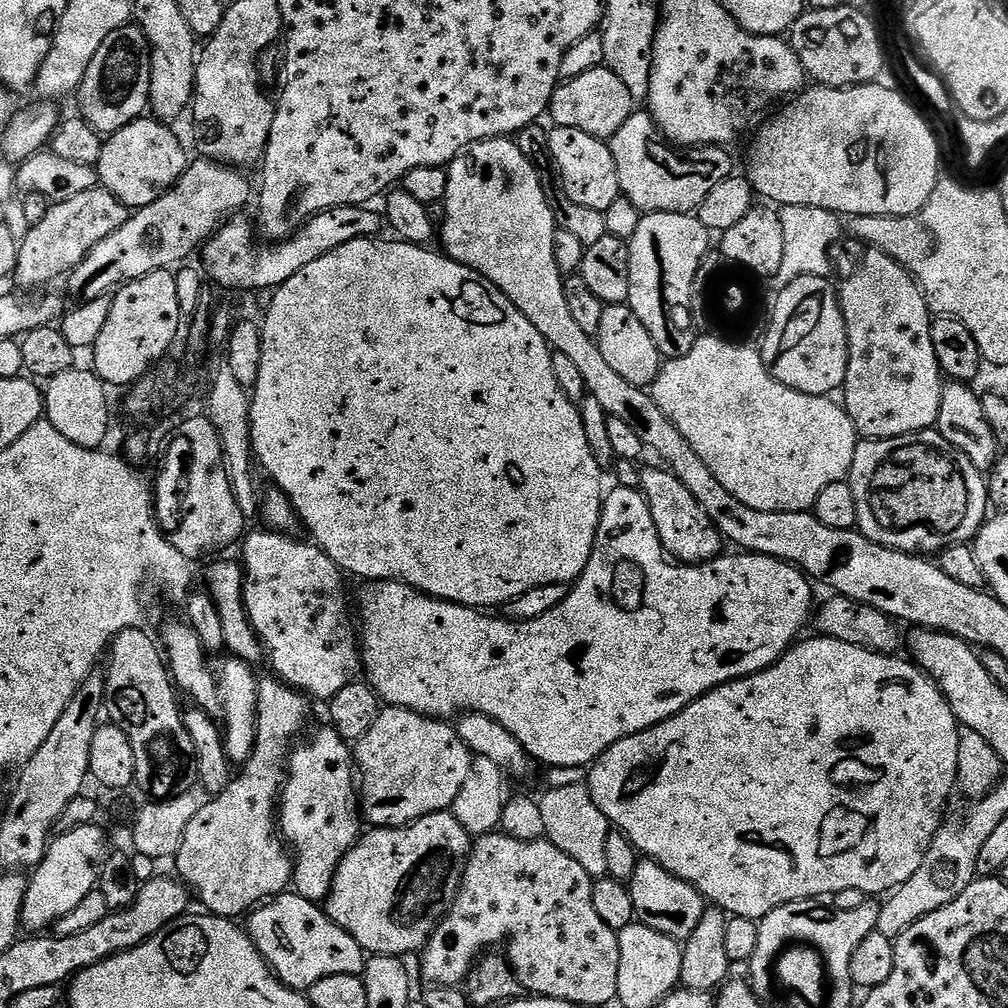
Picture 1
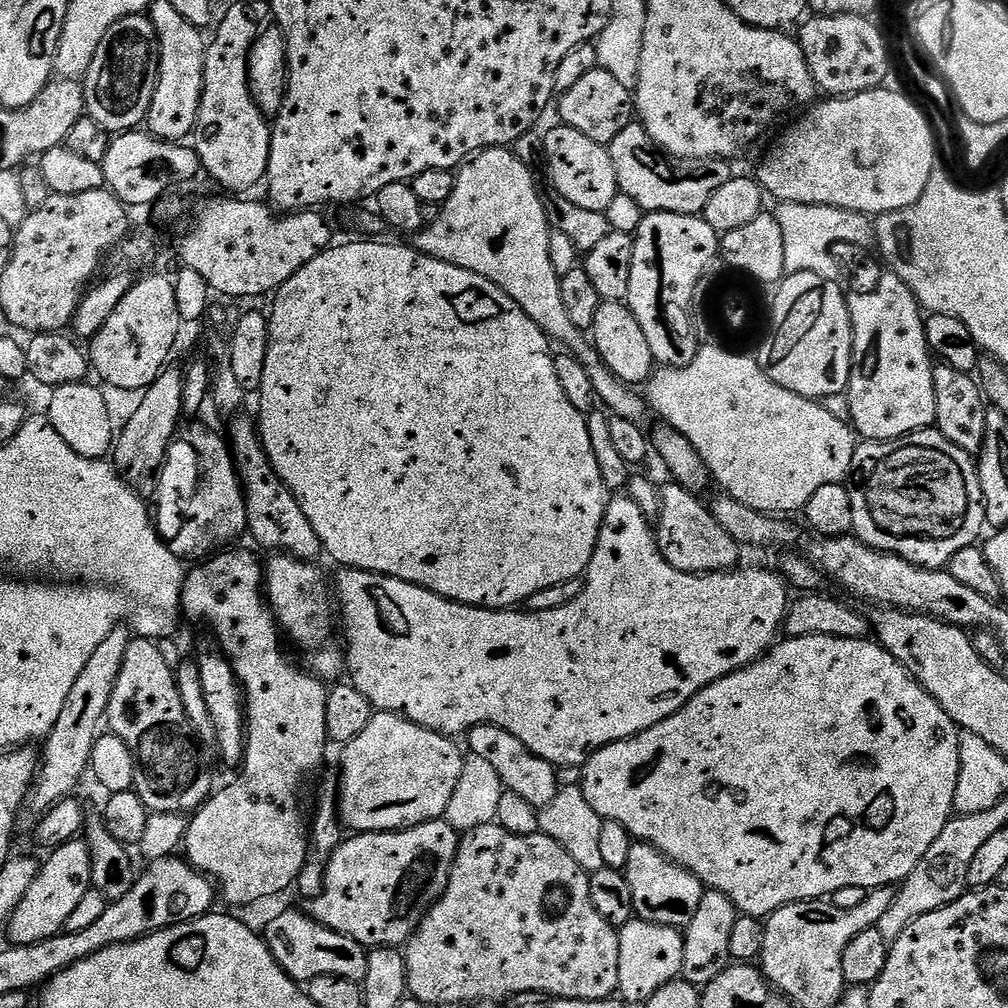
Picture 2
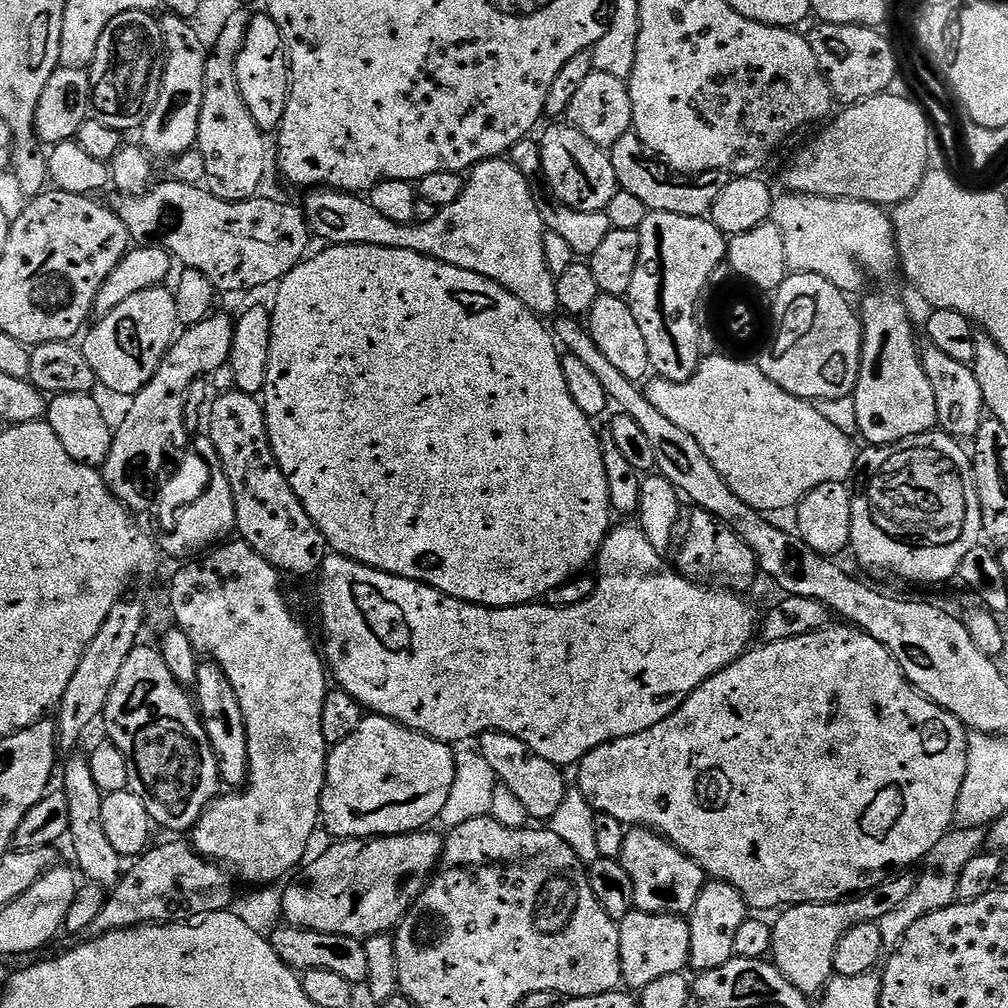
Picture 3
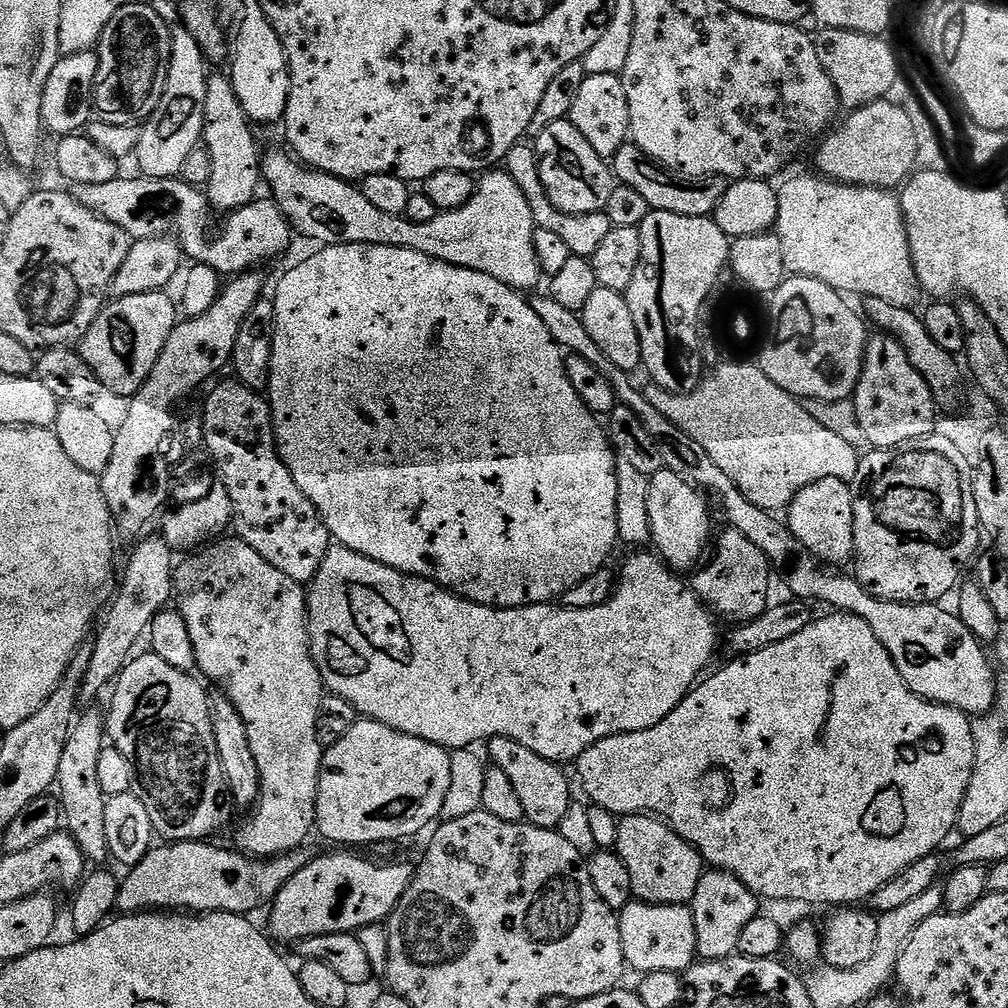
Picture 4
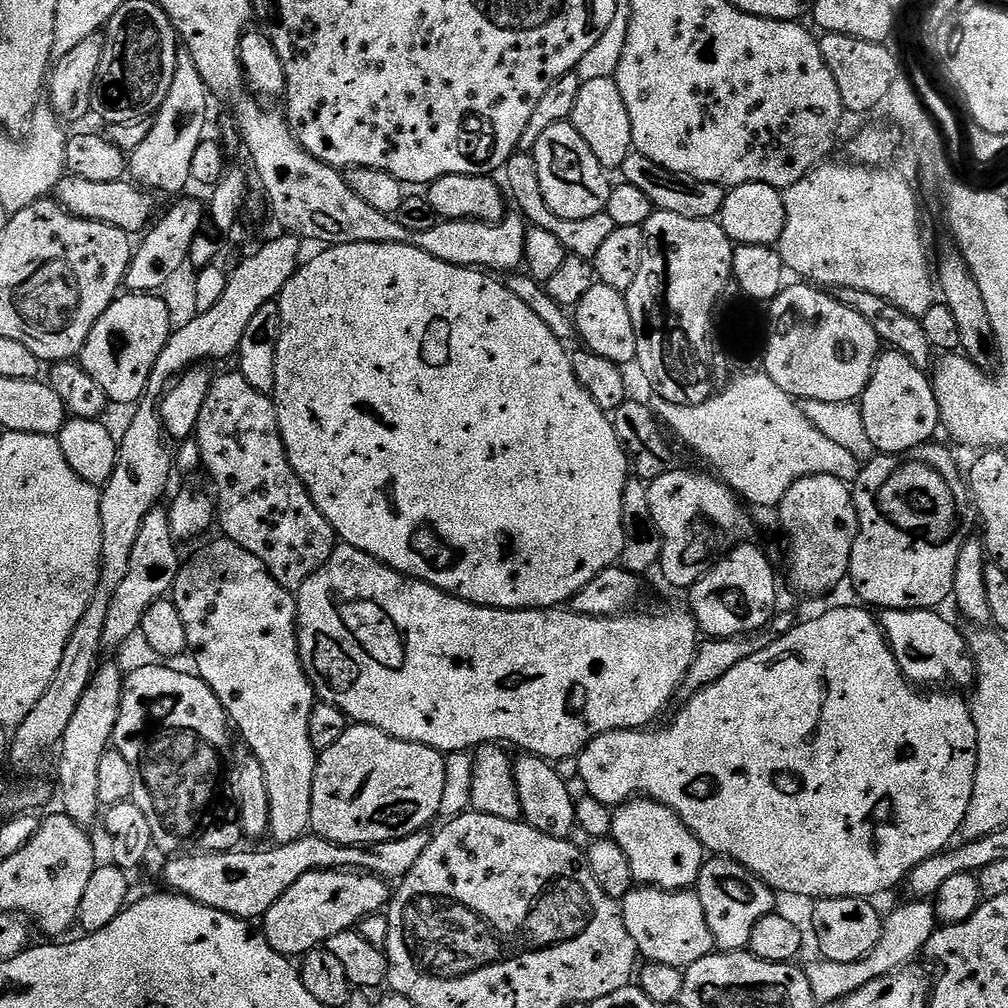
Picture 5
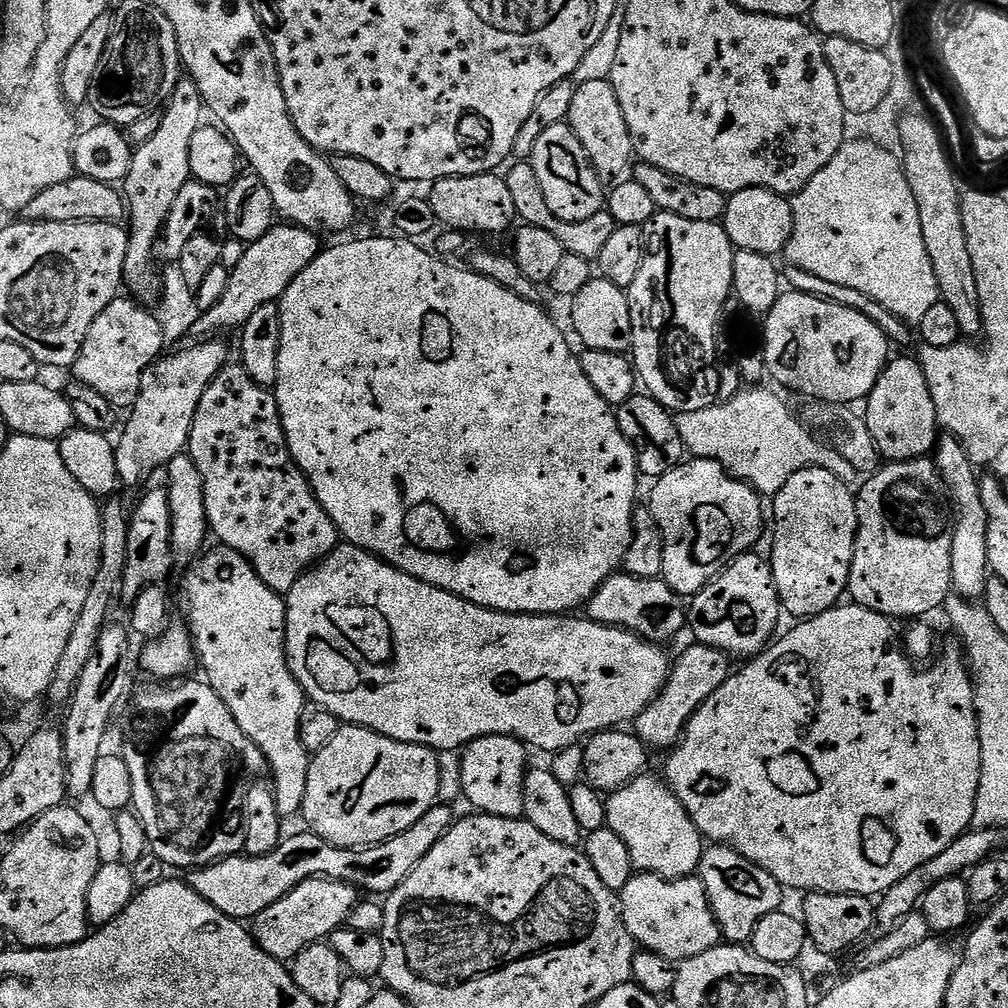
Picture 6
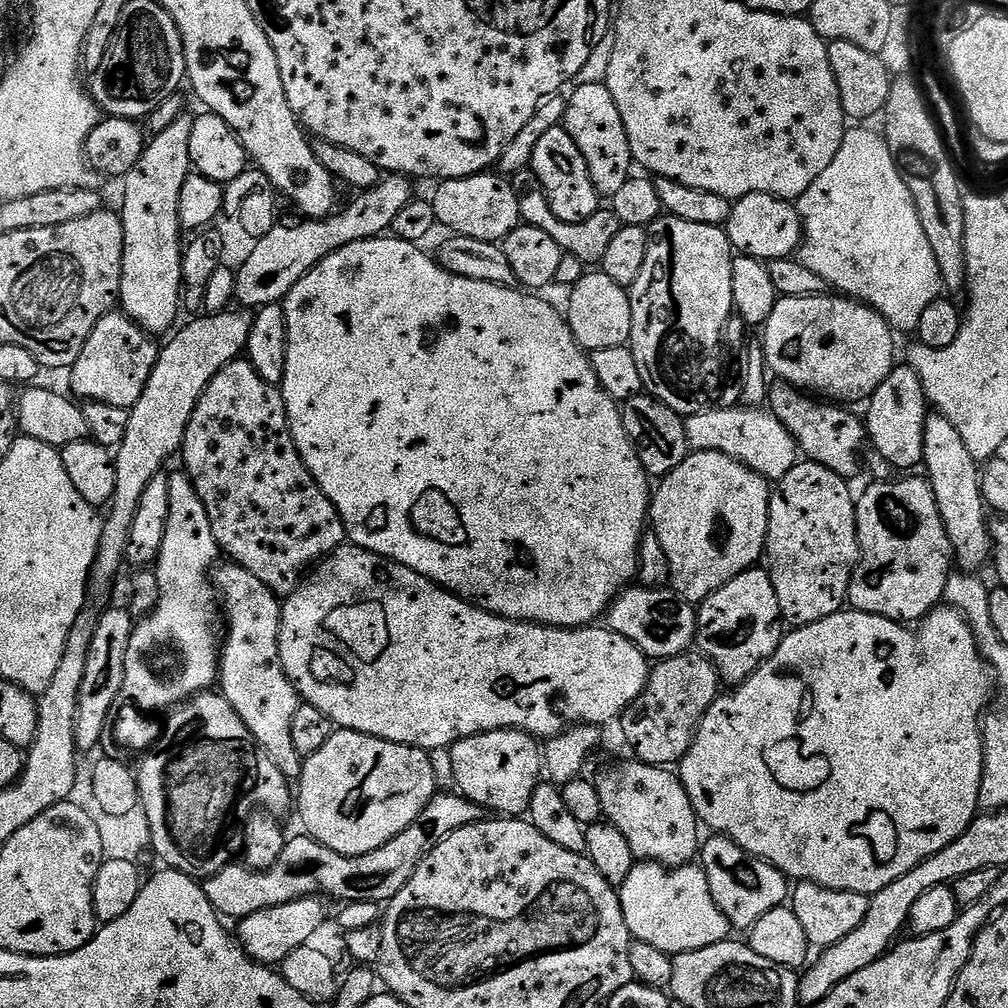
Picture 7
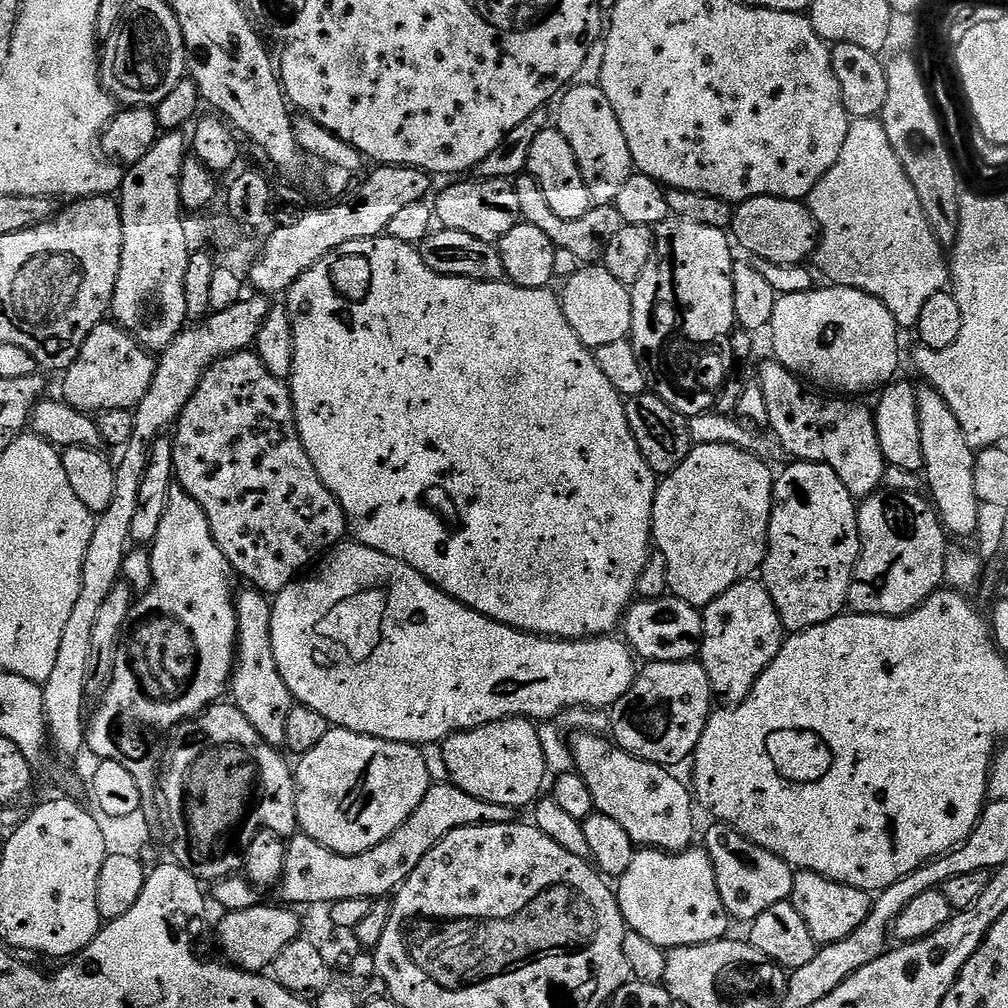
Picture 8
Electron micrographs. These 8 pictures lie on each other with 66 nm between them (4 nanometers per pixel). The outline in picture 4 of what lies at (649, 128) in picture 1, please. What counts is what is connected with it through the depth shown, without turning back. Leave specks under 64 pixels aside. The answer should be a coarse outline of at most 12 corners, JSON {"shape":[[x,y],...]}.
{"shape":[[631,142],[611,157],[649,209],[712,216],[729,181],[677,178]]}

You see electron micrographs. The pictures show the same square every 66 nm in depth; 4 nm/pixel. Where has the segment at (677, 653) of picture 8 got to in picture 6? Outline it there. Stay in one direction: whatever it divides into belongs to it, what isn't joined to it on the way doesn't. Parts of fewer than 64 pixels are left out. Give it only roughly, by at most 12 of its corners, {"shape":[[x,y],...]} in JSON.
{"shape":[[623,570],[588,600],[595,624],[661,646],[688,624],[663,578]]}

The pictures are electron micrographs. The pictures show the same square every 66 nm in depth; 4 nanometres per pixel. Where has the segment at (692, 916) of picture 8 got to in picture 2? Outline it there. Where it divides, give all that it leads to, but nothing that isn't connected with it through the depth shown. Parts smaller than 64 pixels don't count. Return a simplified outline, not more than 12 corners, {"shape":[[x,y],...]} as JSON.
{"shape":[[619,929],[618,996],[643,1005],[682,970],[684,934]]}

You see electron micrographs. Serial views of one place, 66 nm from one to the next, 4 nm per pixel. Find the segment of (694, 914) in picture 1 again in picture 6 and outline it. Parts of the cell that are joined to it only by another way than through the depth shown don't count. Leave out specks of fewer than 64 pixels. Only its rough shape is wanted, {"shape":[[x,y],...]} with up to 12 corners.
{"shape":[[659,775],[606,800],[637,873],[681,880],[706,841]]}

